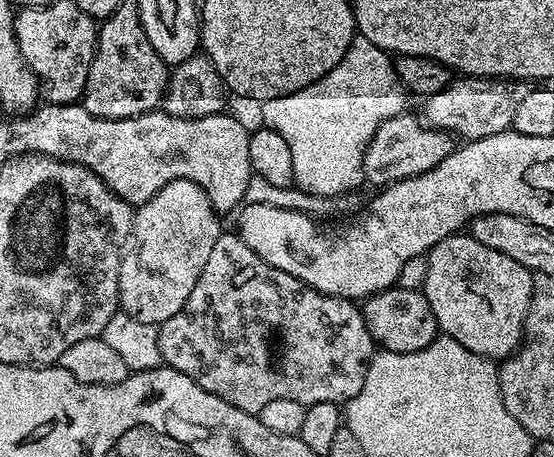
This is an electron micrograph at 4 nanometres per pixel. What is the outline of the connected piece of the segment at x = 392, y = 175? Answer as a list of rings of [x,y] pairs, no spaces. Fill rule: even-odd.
[[[400,115],[381,123],[367,145],[363,156],[363,176],[375,187],[386,187],[401,179],[409,179],[437,167],[457,147],[457,141],[442,129],[433,129],[426,124],[414,121],[408,115]]]

